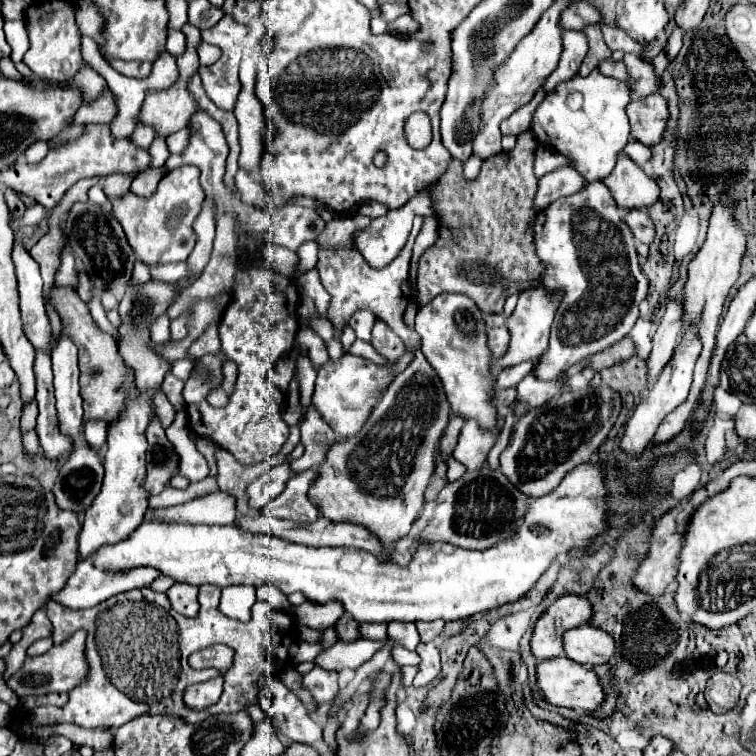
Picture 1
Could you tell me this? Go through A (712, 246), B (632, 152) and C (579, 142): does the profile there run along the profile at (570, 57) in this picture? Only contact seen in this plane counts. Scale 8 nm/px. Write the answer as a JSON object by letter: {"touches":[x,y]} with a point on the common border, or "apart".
{"A":"apart","B":"apart","C":{"touches":[562,82]}}

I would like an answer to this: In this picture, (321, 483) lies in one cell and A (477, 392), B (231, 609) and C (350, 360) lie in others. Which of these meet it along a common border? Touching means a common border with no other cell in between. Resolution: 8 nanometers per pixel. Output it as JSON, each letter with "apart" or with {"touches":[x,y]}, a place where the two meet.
{"A":{"touches":[437,377]},"B":"apart","C":{"touches":[369,414]}}

